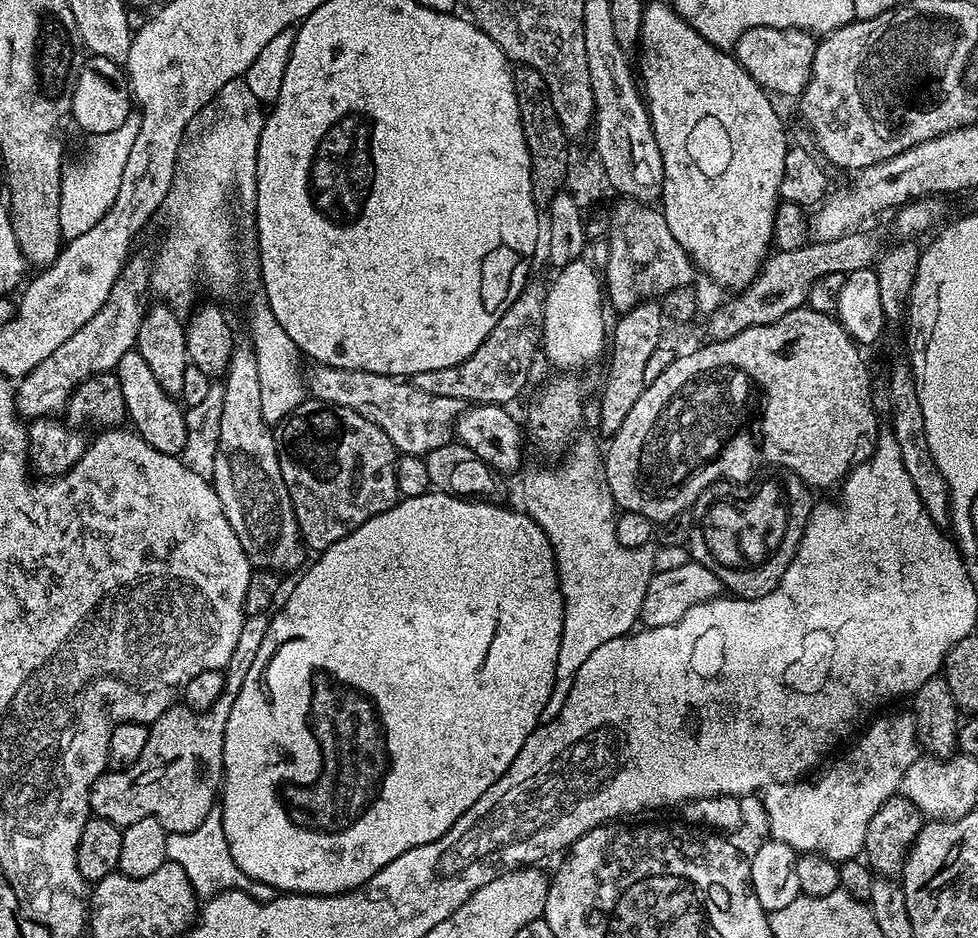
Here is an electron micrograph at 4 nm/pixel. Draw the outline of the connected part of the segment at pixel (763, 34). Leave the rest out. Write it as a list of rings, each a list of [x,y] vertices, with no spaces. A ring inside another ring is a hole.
[[[754,26],[738,38],[734,55],[738,63],[769,93],[799,98],[808,85],[812,73],[812,63],[816,53],[817,37],[800,28],[771,28]]]

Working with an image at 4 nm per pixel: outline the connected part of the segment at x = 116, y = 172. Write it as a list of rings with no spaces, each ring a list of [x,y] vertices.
[[[133,114],[110,134],[98,134],[89,139],[88,153],[77,168],[69,167],[62,177],[62,203],[60,205],[60,227],[68,240],[86,234],[110,210],[118,194],[122,170],[126,170],[126,158],[130,158],[130,146],[138,138],[139,115]]]

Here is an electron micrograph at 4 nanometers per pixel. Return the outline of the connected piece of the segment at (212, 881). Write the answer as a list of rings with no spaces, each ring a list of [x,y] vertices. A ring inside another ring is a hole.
[[[219,807],[212,808],[197,830],[169,833],[166,854],[171,863],[182,866],[197,897],[200,898],[207,898],[230,889],[238,889],[238,891],[250,894],[252,898],[258,900],[258,885],[260,888],[266,886],[265,883],[250,879],[234,862],[229,844],[226,842],[225,828],[222,826]]]

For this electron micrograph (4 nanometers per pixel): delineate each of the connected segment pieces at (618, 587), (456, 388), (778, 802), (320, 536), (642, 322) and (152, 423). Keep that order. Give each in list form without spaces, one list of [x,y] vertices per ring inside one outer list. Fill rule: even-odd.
[[[580,443],[571,445],[556,469],[536,468],[524,480],[523,511],[542,526],[550,542],[564,599],[556,681],[540,715],[544,722],[558,718],[570,686],[578,670],[582,670],[582,662],[598,646],[629,635],[637,627],[646,586],[650,586],[650,578],[658,571],[657,549],[651,543],[627,548],[618,542],[615,533],[618,512],[604,483],[601,453],[592,444]]]
[[[529,282],[524,285],[520,297],[512,303],[498,318],[494,330],[458,366],[446,366],[442,370],[422,370],[422,374],[414,374],[410,383],[418,386],[426,394],[434,394],[438,398],[454,398],[461,402],[473,404],[511,405],[511,400],[530,384],[530,362],[541,351],[543,334],[544,303],[548,289],[544,284]],[[468,400],[468,401],[467,401]]]
[[[911,711],[879,716],[853,742],[852,748],[837,760],[829,759],[811,779],[777,782],[763,789],[767,835],[771,839],[786,842],[798,854],[813,852],[837,862],[855,860],[863,853],[870,818],[878,814],[882,802],[899,793],[903,774],[922,752],[916,738],[916,718]]]
[[[305,399],[293,410],[278,432],[280,469],[294,506],[300,538],[313,553],[325,552],[334,542],[342,542],[362,522],[393,508],[398,499],[396,490],[396,447],[374,422],[346,410],[346,406],[323,404],[321,400]]]
[[[655,299],[646,300],[642,304],[636,304],[629,312],[619,313],[620,321],[616,329],[610,332],[610,350],[612,346],[612,369],[608,372],[608,381],[604,384],[604,393],[600,396],[600,428],[605,432],[605,437],[612,437],[626,422],[626,414],[630,414],[630,406],[638,402],[638,398],[644,389],[646,378],[646,361],[650,354],[661,347],[660,335],[666,327],[662,319],[660,305]]]
[[[137,350],[122,354],[114,371],[122,386],[122,398],[126,398],[128,407],[128,420],[136,435],[162,454],[180,456],[186,446],[186,422],[185,409],[178,403],[177,397],[167,393],[158,384],[153,371],[146,364],[146,359]]]

